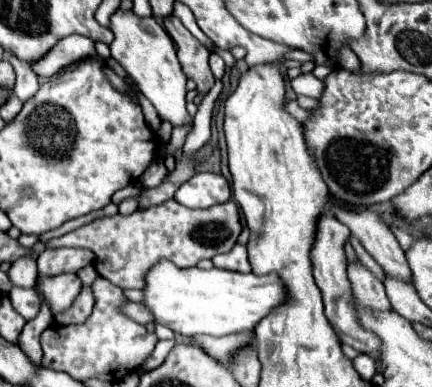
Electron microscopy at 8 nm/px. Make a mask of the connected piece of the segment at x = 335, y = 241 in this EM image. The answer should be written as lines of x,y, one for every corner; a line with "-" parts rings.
324,215
318,221
318,233
316,233
316,241
312,247
312,265
314,265
314,279
316,285
320,285
322,299
324,299
324,309
326,309
326,317
334,329
334,333
338,335
340,343
352,345
358,353
378,353
380,355
380,337
376,337
374,333
368,333
368,329
364,329
358,321
356,321
356,309
352,309
352,301
348,301
348,297
352,297
352,287
348,285
348,259
344,253
344,245
350,239
350,229
344,227
340,221
336,221
336,217
332,215

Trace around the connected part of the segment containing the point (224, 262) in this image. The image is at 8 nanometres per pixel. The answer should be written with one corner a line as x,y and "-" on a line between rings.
236,245
232,251
220,253
220,255
212,257
212,263
214,263
214,267
220,267
220,269
250,273
250,263
248,263
248,255
246,255
246,245

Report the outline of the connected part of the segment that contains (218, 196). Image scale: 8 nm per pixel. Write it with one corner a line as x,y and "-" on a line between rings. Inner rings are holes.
196,173
176,191
176,201
192,207
206,209
216,203
224,203
232,197
230,183
222,173

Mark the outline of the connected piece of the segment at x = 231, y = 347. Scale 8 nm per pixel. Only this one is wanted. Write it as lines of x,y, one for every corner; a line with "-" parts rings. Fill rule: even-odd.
236,333
236,335
224,335
224,337
196,337
198,345
212,355
214,359
228,363
230,355
242,347
254,341
254,333

